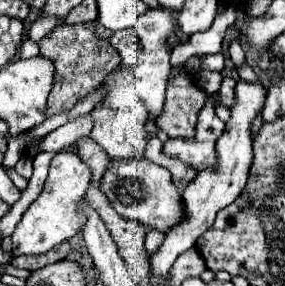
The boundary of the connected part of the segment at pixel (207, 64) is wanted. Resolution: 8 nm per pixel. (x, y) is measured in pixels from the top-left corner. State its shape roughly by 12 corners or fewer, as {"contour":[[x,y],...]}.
{"contour":[[222,53],[203,55],[201,69],[221,72]]}

